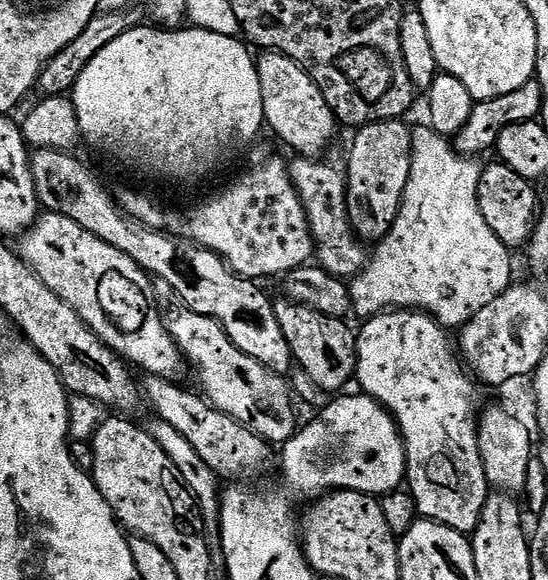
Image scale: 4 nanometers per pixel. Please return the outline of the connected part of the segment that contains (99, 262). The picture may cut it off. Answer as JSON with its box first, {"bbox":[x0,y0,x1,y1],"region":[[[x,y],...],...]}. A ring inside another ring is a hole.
{"bbox":[17,211,183,381],"region":[[[42,211],[34,221],[33,227],[24,233],[17,245],[18,255],[22,263],[38,276],[60,300],[67,302],[81,315],[81,321],[87,325],[94,334],[112,352],[116,352],[126,365],[134,369],[142,368],[146,377],[157,376],[161,380],[176,381],[177,375],[183,372],[183,359],[176,342],[172,340],[165,330],[165,321],[153,309],[149,301],[150,277],[142,271],[140,265],[128,258],[113,246],[103,242],[91,232],[83,230],[82,226],[64,217],[58,212]]]}

